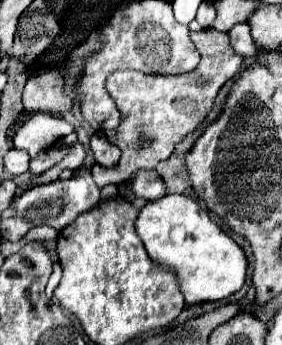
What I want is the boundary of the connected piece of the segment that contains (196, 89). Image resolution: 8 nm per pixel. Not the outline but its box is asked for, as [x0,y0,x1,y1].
[93,29,243,187]

